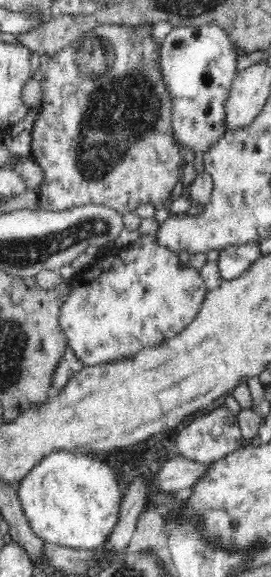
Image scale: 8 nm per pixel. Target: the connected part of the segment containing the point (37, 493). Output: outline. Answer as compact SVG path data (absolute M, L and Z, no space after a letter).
M79 451L49 453L31 472L21 479L19 500L34 533L46 543L74 550L95 550L101 547L116 531L121 515L121 487L113 467L104 463L100 455Z

